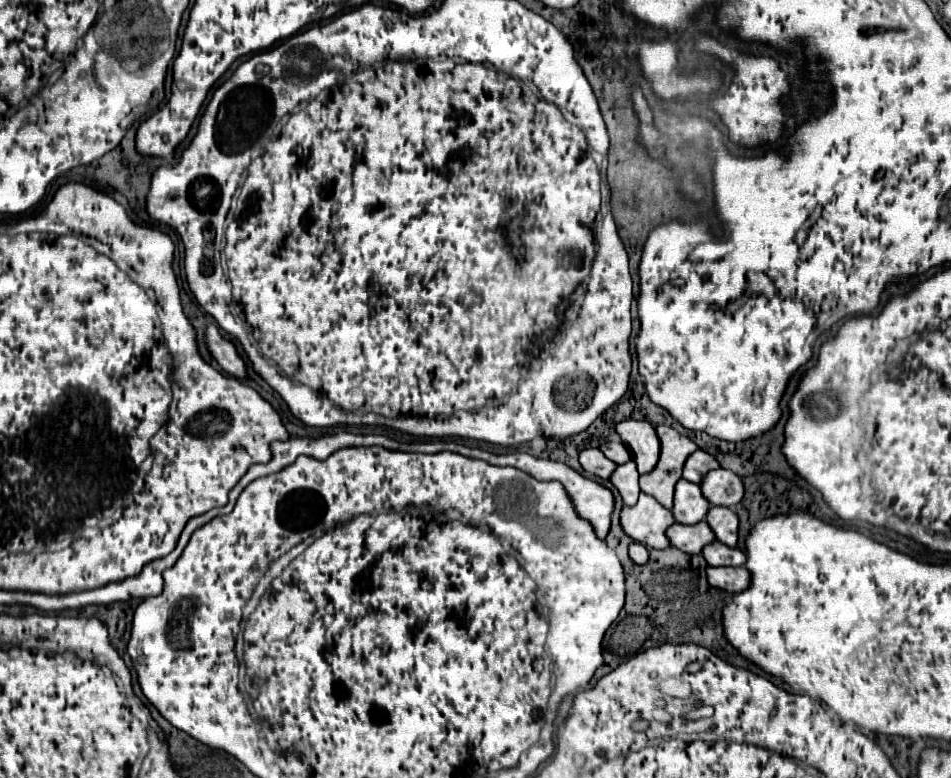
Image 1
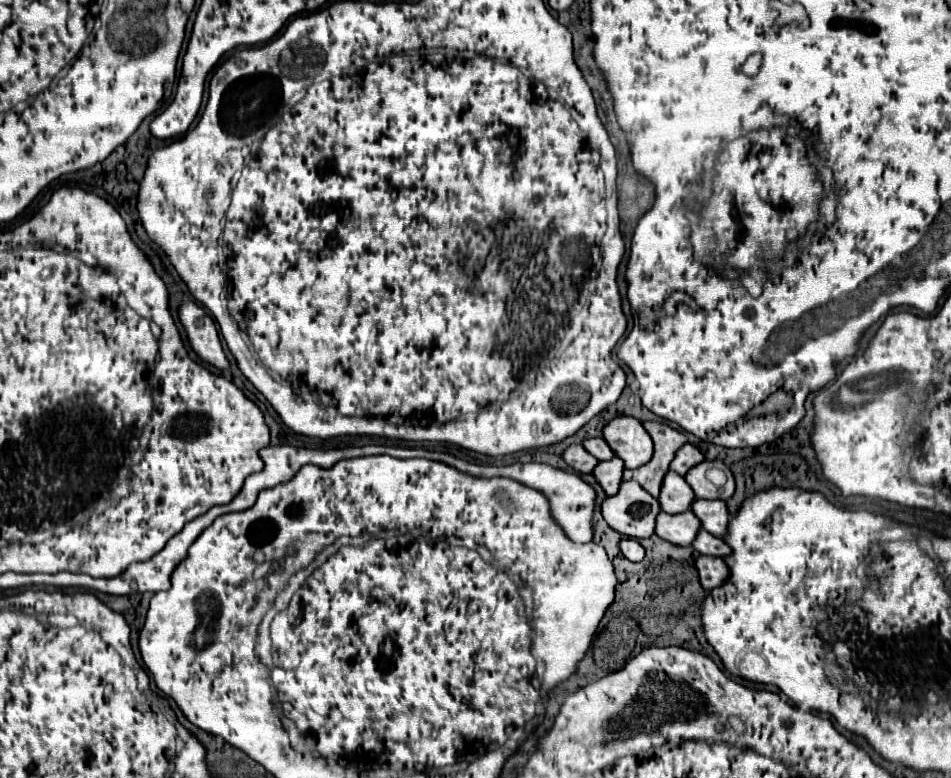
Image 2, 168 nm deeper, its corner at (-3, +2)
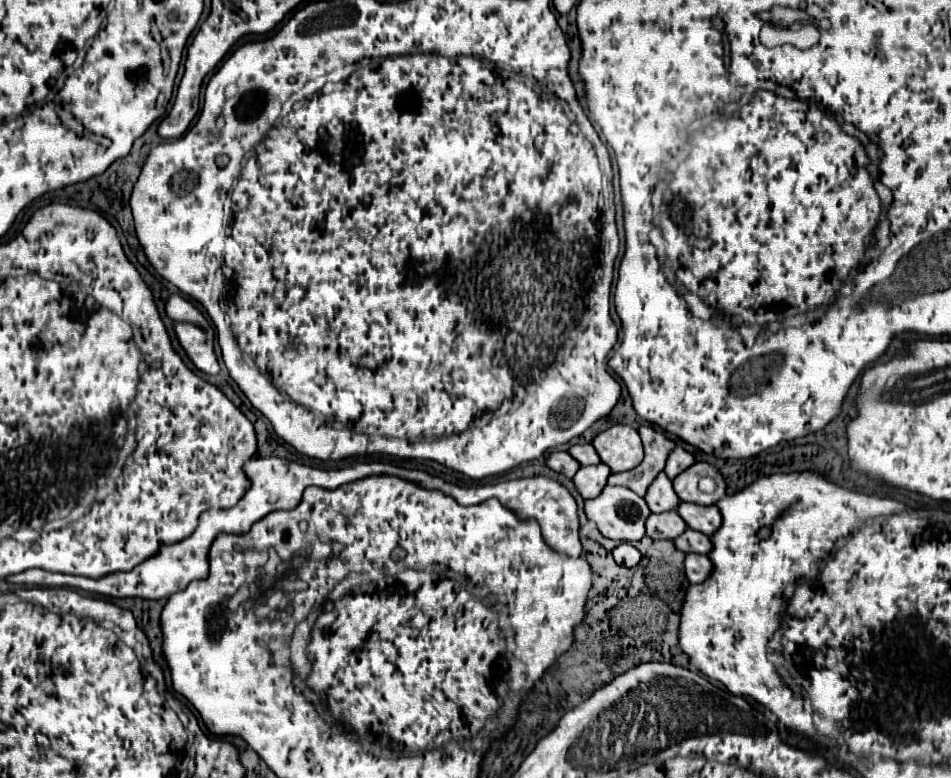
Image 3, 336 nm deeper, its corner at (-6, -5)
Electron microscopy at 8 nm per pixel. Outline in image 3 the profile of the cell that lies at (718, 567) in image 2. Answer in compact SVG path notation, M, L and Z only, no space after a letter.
M687 553L685 555L685 573L689 583L703 583L707 579L707 573L711 573L711 561L709 557L703 557L699 553Z

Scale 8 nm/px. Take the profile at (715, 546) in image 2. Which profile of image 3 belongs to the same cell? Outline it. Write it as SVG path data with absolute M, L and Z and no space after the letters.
M685 529L677 539L675 539L675 547L683 553L703 553L707 555L711 551L711 541L707 535L695 531L695 529Z

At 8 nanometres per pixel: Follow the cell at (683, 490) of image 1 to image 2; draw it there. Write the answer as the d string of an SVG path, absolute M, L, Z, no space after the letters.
M668 472L664 482L662 482L662 492L660 492L660 508L668 514L678 514L684 510L690 510L690 504L696 500L696 496L692 494L692 488L688 486L688 482L684 482L684 478L676 472Z

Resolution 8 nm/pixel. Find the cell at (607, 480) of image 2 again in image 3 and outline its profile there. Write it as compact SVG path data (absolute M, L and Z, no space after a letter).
M603 463L595 467L579 467L579 471L573 477L573 485L583 499L593 499L605 487L609 473L611 473L609 467Z

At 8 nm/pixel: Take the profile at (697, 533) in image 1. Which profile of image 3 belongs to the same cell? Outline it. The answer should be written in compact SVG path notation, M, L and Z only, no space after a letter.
M665 511L665 513L651 513L645 521L647 537L651 539L675 539L683 529L687 529L685 521L679 517L677 511Z

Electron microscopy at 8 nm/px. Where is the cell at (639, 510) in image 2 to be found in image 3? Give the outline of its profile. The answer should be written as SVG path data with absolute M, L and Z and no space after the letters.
M607 485L603 489L603 493L599 493L599 497L585 501L585 515L587 515L587 519L591 519L597 525L597 529L605 537L635 543L645 535L645 519L651 515L651 511L649 511L647 503L643 501L643 497L639 497L631 489Z

